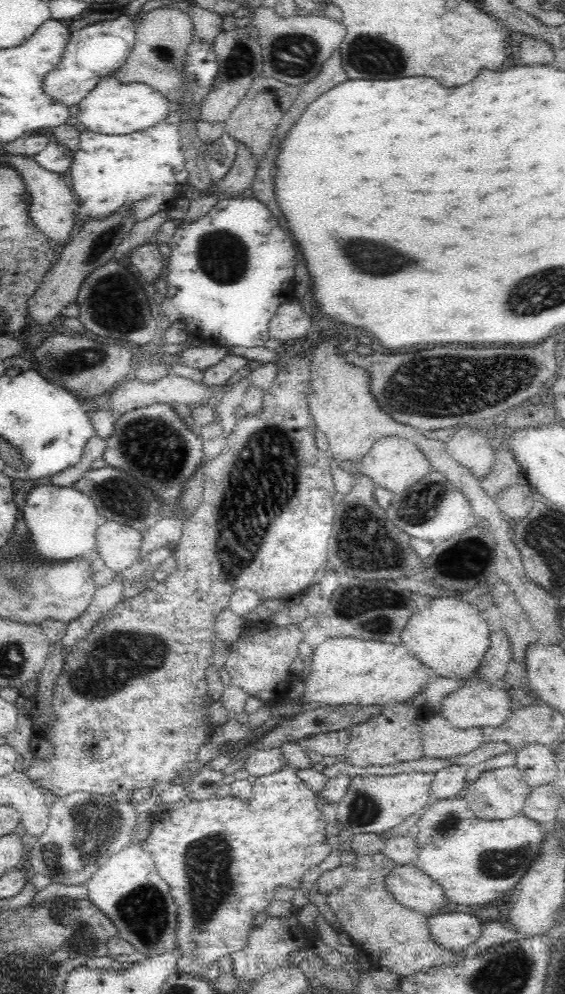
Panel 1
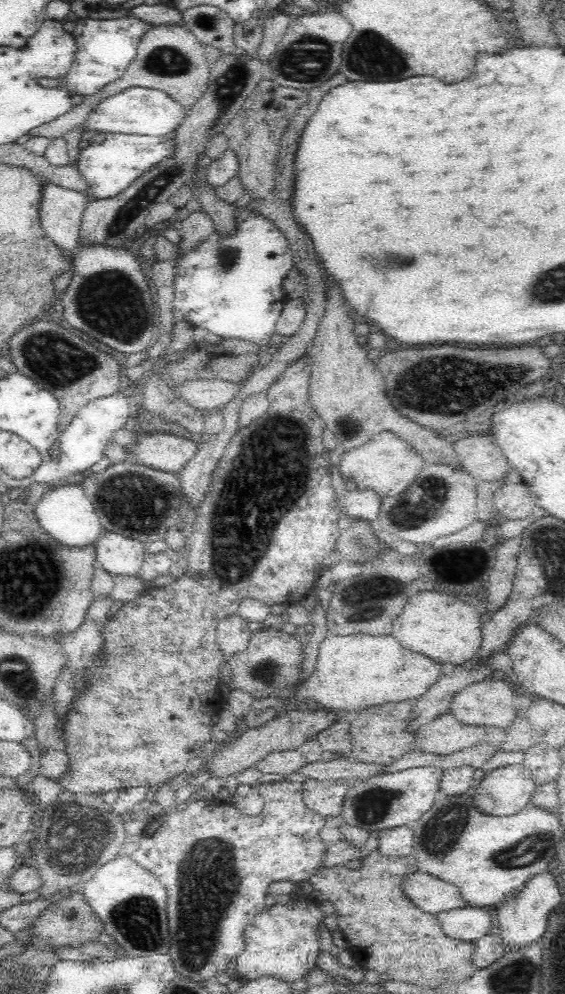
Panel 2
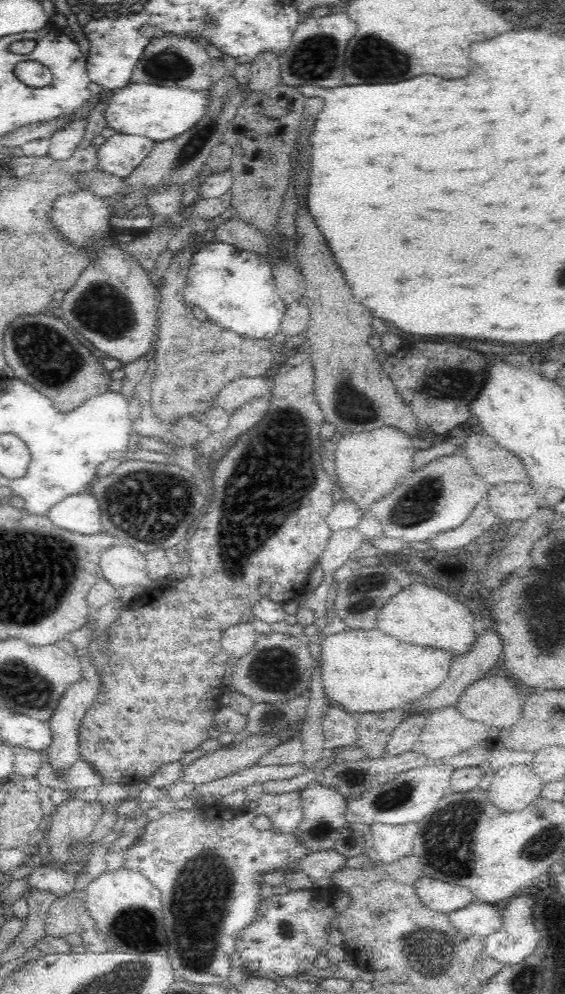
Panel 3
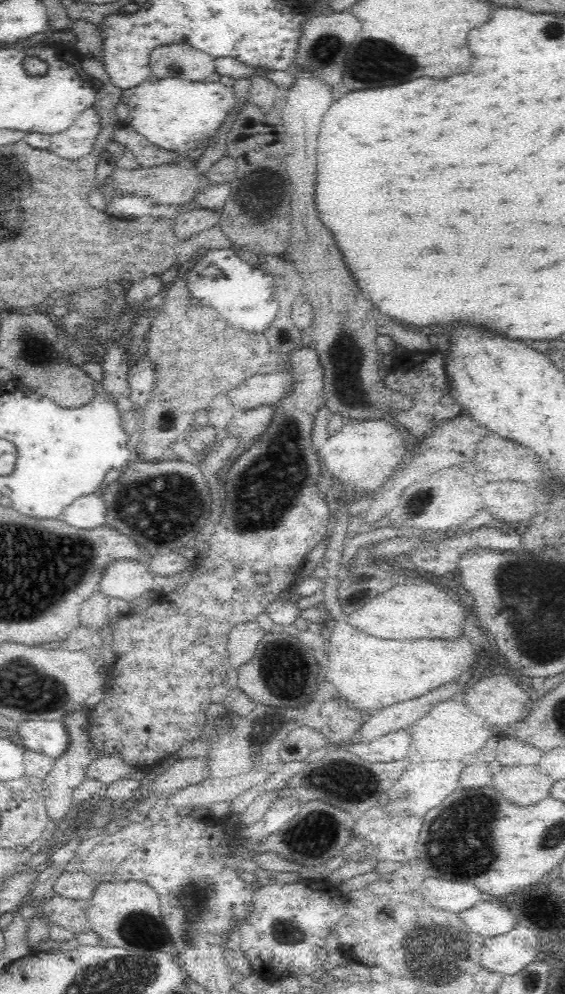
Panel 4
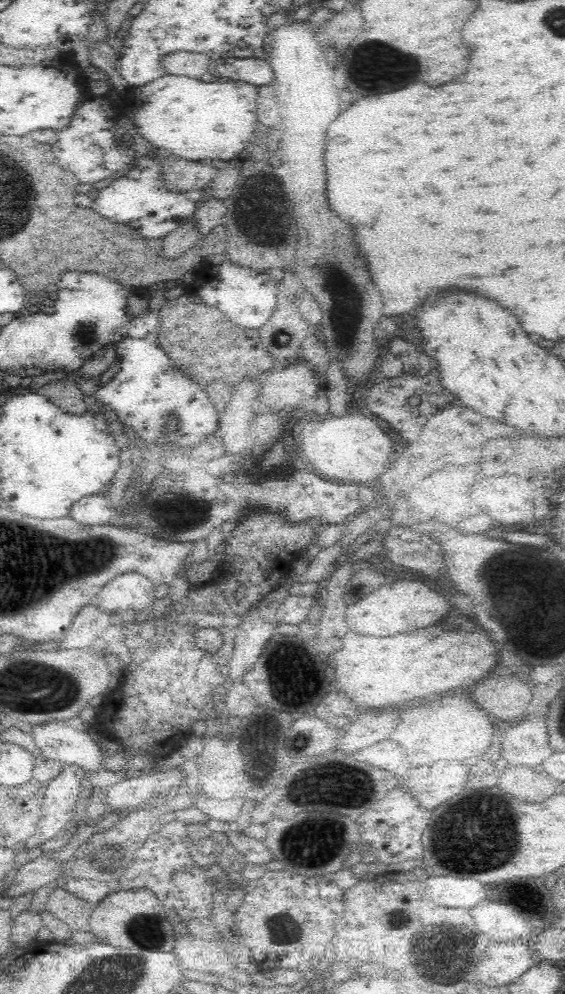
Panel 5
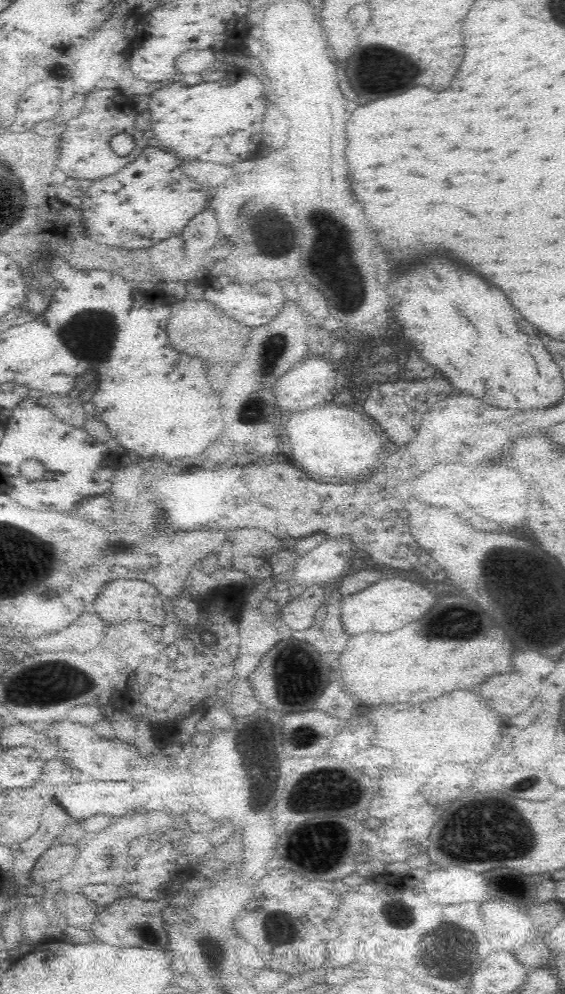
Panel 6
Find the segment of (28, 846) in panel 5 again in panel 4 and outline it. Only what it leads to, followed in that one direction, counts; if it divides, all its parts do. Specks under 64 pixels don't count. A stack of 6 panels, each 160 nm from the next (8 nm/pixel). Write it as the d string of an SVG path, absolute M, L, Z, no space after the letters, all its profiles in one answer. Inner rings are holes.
M84 705L81 708L82 710L72 711L66 718L62 719L69 736L69 745L67 751L54 761L50 774L47 774L46 778L43 779L43 796L45 798L47 818L50 818L53 822L60 820L60 818L66 818L66 814L70 814L72 804L75 803L72 798L74 790L86 780L87 768L93 761L87 733L87 713L89 713L89 710L86 710L86 708L89 707Z

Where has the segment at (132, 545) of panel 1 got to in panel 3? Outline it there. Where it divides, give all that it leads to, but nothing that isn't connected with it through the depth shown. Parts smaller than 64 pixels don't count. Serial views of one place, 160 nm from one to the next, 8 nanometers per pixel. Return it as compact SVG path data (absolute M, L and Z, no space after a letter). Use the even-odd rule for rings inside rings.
M120 543L112 545L102 553L100 560L102 576L116 587L127 587L132 584L148 586L148 590L160 584L147 576L145 553Z

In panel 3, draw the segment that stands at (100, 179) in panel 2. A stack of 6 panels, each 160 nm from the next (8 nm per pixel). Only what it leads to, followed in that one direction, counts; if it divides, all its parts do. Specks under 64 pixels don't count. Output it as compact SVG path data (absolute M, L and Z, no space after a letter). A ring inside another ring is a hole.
M118 133L99 146L96 170L128 176L150 154L156 142L146 137Z

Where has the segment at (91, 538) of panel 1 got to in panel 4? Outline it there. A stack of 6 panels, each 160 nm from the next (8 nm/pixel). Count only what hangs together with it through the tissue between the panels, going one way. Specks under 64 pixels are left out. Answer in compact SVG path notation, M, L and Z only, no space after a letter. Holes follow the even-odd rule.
M89 494L77 498L76 502L71 502L70 506L62 512L62 520L74 528L84 528L84 530L98 528L104 526L106 506L100 496Z

